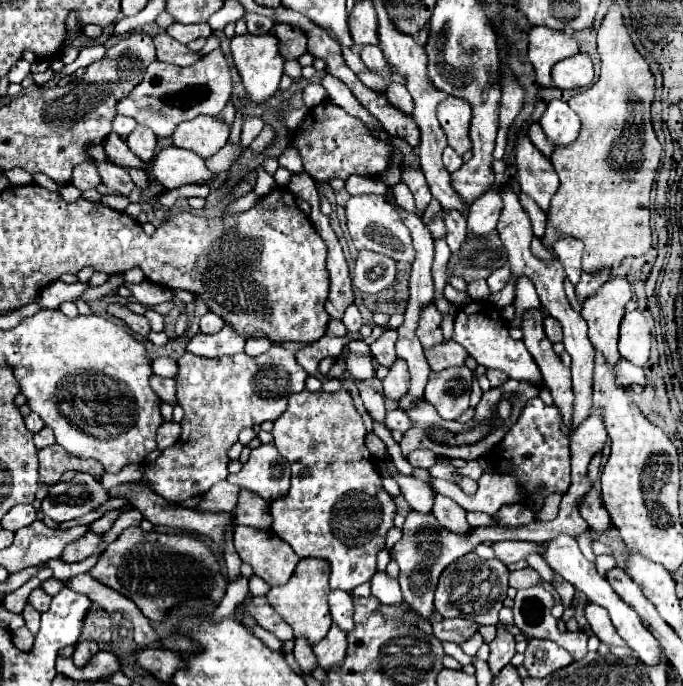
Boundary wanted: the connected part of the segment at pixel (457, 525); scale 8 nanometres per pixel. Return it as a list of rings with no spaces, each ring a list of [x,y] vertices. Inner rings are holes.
[[[442,494],[434,496],[434,516],[442,528],[458,536],[466,536],[470,532],[470,526],[466,522],[466,510]]]

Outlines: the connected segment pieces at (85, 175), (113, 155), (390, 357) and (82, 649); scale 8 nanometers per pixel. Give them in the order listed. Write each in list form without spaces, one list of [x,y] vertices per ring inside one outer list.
[[[88,162],[78,164],[78,166],[74,168],[74,172],[72,172],[72,184],[74,184],[76,188],[80,188],[80,190],[96,188],[100,182],[102,182],[102,180],[100,180],[100,174],[98,174],[98,170],[96,170],[94,164],[88,164]]]
[[[112,134],[112,138],[108,138],[108,144],[104,144],[104,150],[106,150],[106,156],[110,162],[124,166],[124,168],[142,168],[144,170],[142,160],[130,152],[128,144],[120,136]]]
[[[388,330],[378,340],[374,340],[370,344],[372,354],[378,360],[378,364],[382,364],[382,366],[392,366],[394,364],[394,360],[398,358],[396,350],[394,350],[396,340],[398,340],[398,332],[396,330]]]
[[[78,642],[76,644],[76,650],[74,650],[74,654],[72,654],[72,660],[74,660],[74,664],[80,668],[80,666],[86,666],[88,662],[90,662],[90,658],[98,652],[100,648],[98,648],[98,644],[96,642]]]

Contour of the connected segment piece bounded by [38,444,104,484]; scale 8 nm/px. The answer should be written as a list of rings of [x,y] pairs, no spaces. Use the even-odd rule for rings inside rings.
[[[58,444],[40,450],[38,458],[40,458],[40,482],[42,484],[56,484],[60,480],[60,476],[68,470],[88,472],[96,478],[104,474],[104,468],[100,462],[90,460],[90,458],[84,460],[84,458],[68,456],[68,452],[64,452]]]

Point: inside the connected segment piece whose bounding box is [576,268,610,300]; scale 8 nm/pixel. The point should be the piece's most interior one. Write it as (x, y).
(588, 283)

